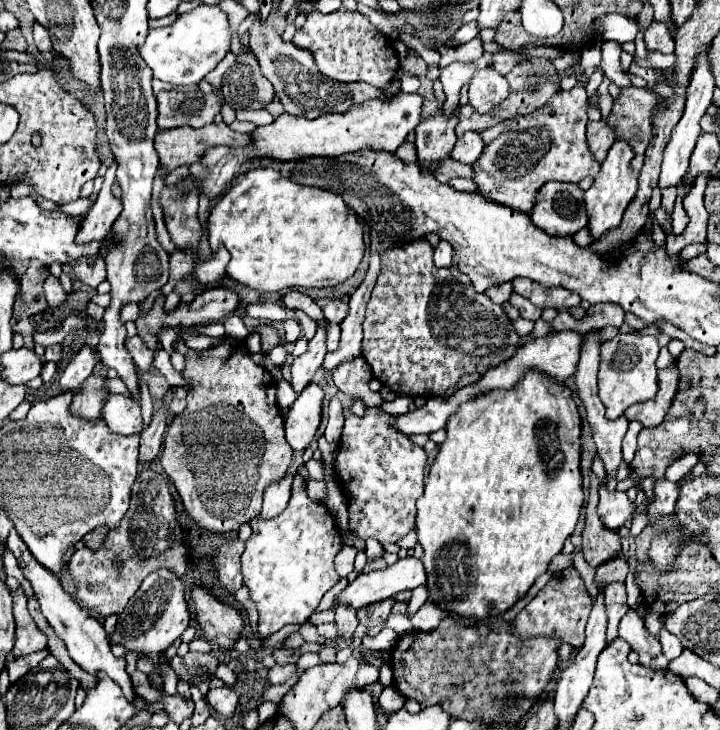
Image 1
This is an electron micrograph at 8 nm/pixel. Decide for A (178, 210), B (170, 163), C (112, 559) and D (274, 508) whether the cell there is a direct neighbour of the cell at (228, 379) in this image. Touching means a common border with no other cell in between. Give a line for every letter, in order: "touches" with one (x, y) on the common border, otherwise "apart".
A: apart
B: apart
C: touches (170, 482)
D: touches (264, 492)

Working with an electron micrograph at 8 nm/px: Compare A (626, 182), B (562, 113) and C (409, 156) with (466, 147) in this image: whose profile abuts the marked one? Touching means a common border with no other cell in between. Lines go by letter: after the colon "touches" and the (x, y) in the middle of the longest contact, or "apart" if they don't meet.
A: apart
B: touches (481, 154)
C: apart

